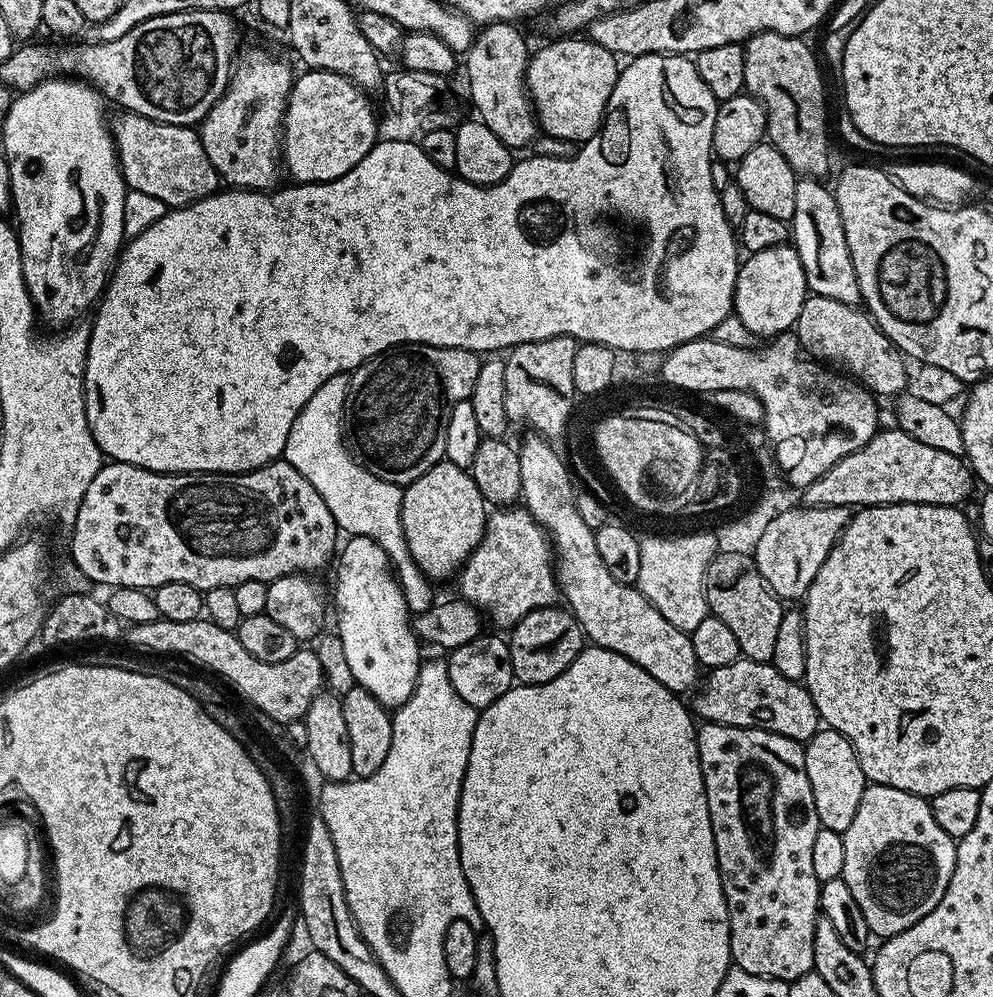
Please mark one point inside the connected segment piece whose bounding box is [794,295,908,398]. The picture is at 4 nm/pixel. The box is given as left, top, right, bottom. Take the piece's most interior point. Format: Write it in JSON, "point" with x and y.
{"point":[836,333]}

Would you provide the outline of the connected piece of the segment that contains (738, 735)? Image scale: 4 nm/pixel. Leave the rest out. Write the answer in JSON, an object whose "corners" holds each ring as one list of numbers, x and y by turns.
{"corners":[[721,724,699,725,696,733,698,742,698,758,702,766,702,778,706,786,706,802,710,810,710,822,714,830,714,846,722,878,722,890,728,907,728,925,730,926,730,950,732,964,746,970,746,974,758,974,762,978,794,981,813,971,814,962,814,926,820,911,820,886,818,878,814,878,814,837,820,829,818,810,814,810,814,794,810,790,810,778,806,778,806,762,804,750,799,740,782,738,782,734,774,734,757,728,739,728,738,726,722,726]]}

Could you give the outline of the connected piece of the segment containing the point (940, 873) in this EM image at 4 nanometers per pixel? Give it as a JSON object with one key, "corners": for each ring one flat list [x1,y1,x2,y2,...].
{"corners":[[881,784,865,787,862,802,858,802,858,814,854,814,854,822,850,822,842,835,846,846,842,879,850,886,850,894,858,901,873,937,887,938,914,926,914,922,926,918,926,914,942,902,942,894,946,894,946,886,950,886,950,874,954,874,956,841,934,822,932,805,925,797]]}

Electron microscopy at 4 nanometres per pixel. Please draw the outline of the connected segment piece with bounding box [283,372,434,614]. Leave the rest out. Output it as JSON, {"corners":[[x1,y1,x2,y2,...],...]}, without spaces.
{"corners":[[349,373,334,374,326,378,318,390,314,390,314,398,306,402,290,430,290,438,286,438,283,459,294,466,294,470,298,470,298,474,302,474,302,478,306,478,306,482,318,490,318,494,322,494,322,502,326,502,330,514,334,514,334,522,341,533,365,536,386,550,392,571,400,581,400,593,406,598,409,613,425,612,434,603,433,585,414,562,406,534,402,530,404,488,398,484,382,482,382,478,374,478,374,474,370,474,370,470,354,460,348,450,344,421,351,381]]}

